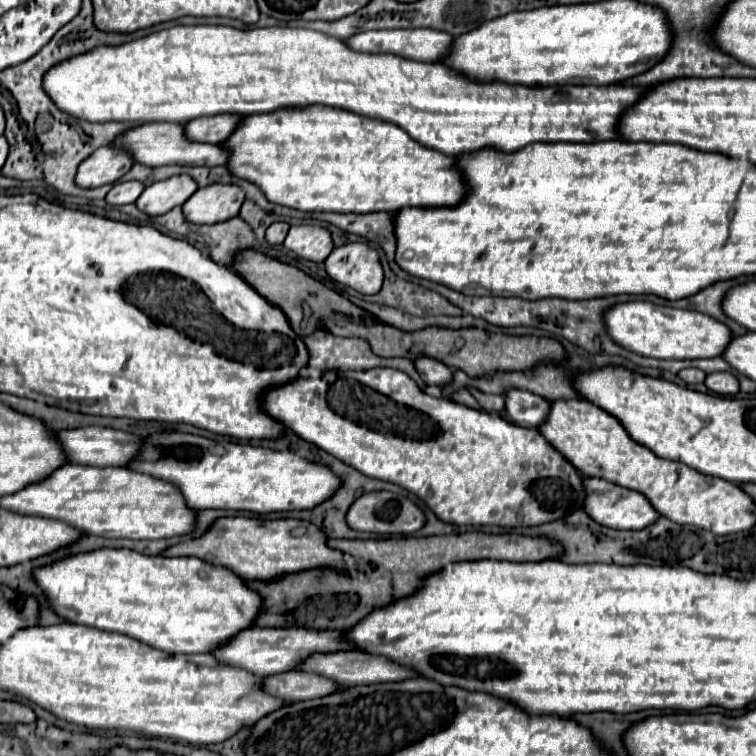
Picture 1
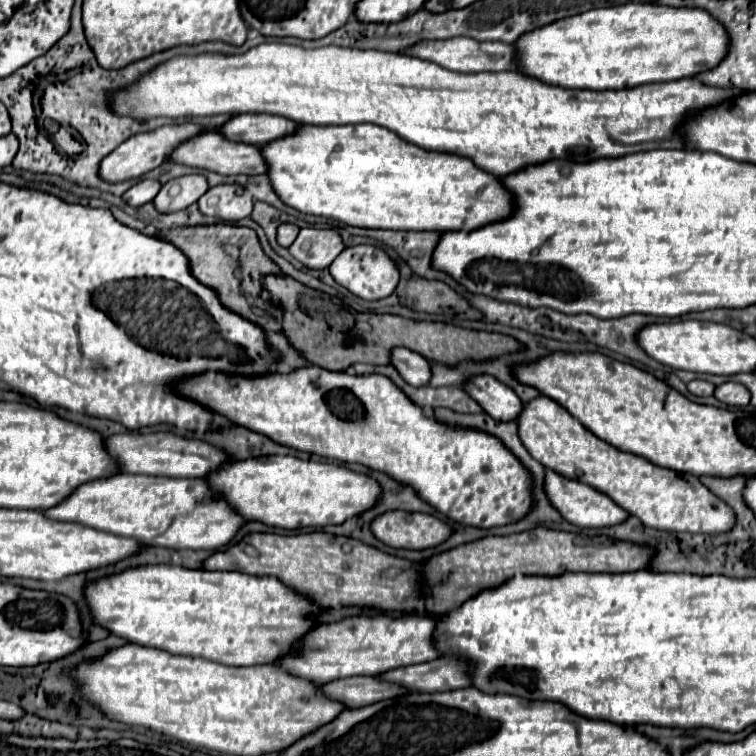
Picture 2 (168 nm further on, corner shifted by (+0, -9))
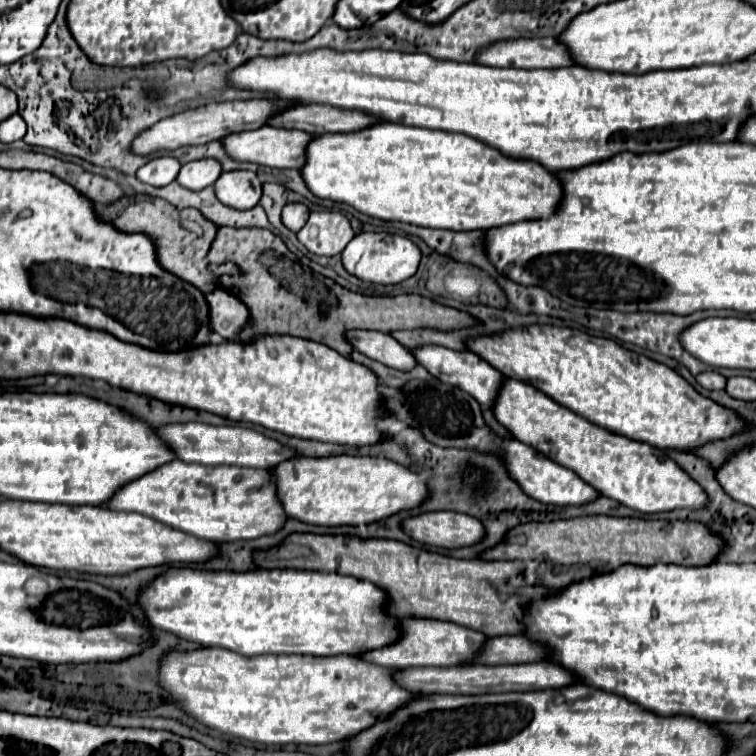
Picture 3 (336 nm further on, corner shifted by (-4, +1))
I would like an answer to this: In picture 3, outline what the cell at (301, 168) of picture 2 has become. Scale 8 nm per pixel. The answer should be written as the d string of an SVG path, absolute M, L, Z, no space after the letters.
M390 121L378 123L378 125L362 129L362 131L354 131L354 133L326 133L326 135L316 137L314 141L310 141L310 145L306 149L306 165L302 167L302 175L304 175L304 181L308 183L310 191L316 197L348 203L354 209L358 209L360 213L366 213L366 215L382 219L382 221L402 221L402 223L412 223L418 227L450 229L450 231L488 231L488 229L512 225L518 221L536 221L542 217L550 217L554 213L554 209L558 209L562 195L564 195L560 179L554 173L546 173L546 169L542 169L542 165L534 165L534 161L506 161L506 157L502 157L500 153L494 153L494 149L486 149L486 145L482 145L482 141L474 141L472 137L462 137L460 133L438 133L432 129L410 129L404 125L390 125Z

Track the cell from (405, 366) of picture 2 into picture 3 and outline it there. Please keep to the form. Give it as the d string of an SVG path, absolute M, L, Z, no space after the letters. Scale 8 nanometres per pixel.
M354 331L354 333L346 333L346 337L350 337L350 345L354 351L360 351L370 359L380 361L386 367L394 367L400 371L410 371L412 367L416 367L412 353L386 333Z

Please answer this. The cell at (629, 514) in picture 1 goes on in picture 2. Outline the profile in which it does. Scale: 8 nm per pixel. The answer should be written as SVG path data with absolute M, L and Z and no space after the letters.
M548 471L546 473L546 479L544 479L544 489L552 501L552 505L562 513L562 517L578 527L592 527L592 529L600 529L600 527L614 527L614 525L620 525L624 523L630 513L624 511L618 503L614 503L606 493L600 493L596 491L594 487L586 485L586 483L580 483L580 481L572 481L568 477L562 477L554 471Z

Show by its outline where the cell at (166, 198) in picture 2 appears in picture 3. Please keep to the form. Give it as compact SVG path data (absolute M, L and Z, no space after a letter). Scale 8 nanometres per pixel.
M198 159L198 161L190 161L186 165L182 165L176 181L182 183L186 189L192 191L200 191L208 185L212 185L222 173L222 165L218 165L218 161L214 159Z

